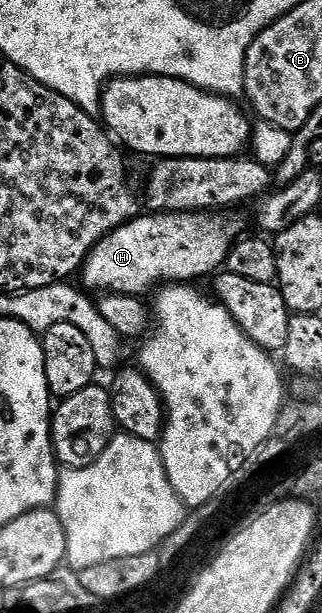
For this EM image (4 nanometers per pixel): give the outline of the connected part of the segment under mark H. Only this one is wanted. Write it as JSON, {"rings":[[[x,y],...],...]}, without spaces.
{"rings":[[[209,211],[140,213],[113,229],[87,254],[81,268],[82,286],[91,293],[143,297],[160,284],[188,284],[214,276],[241,235],[238,221],[227,215]]]}

